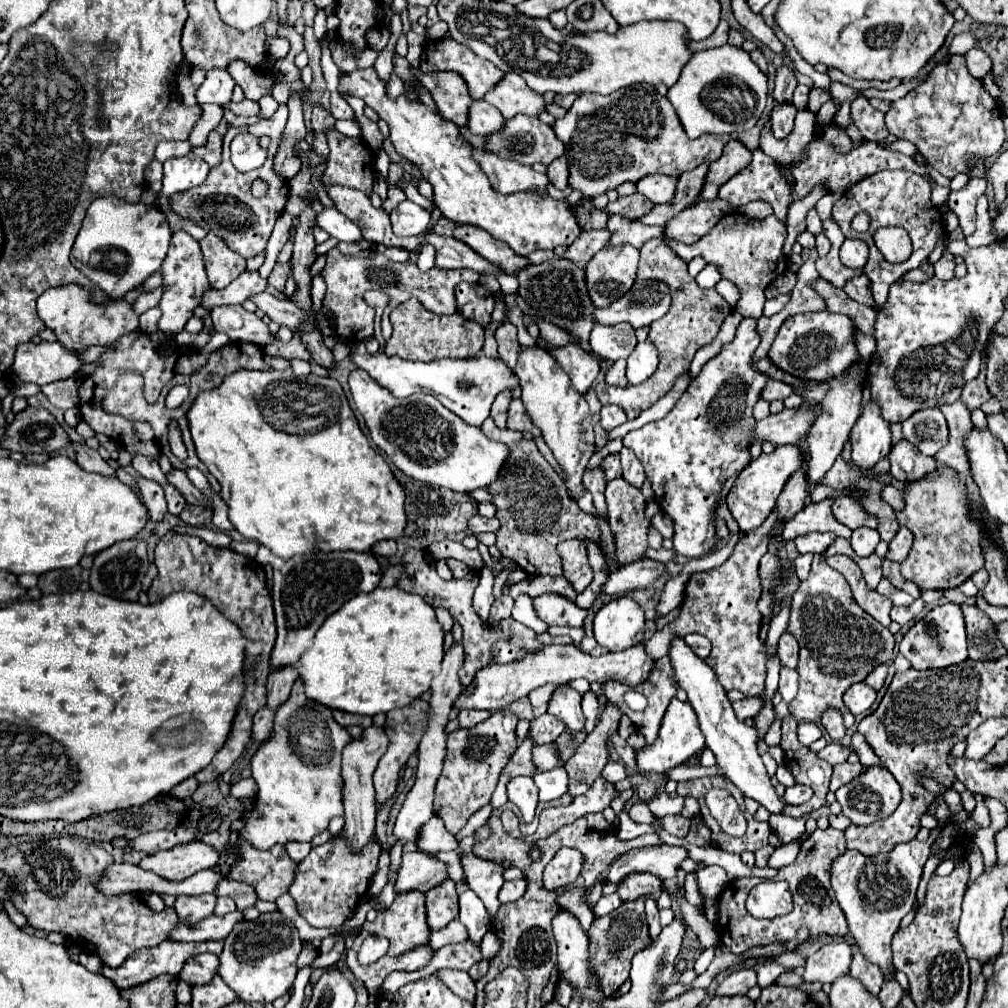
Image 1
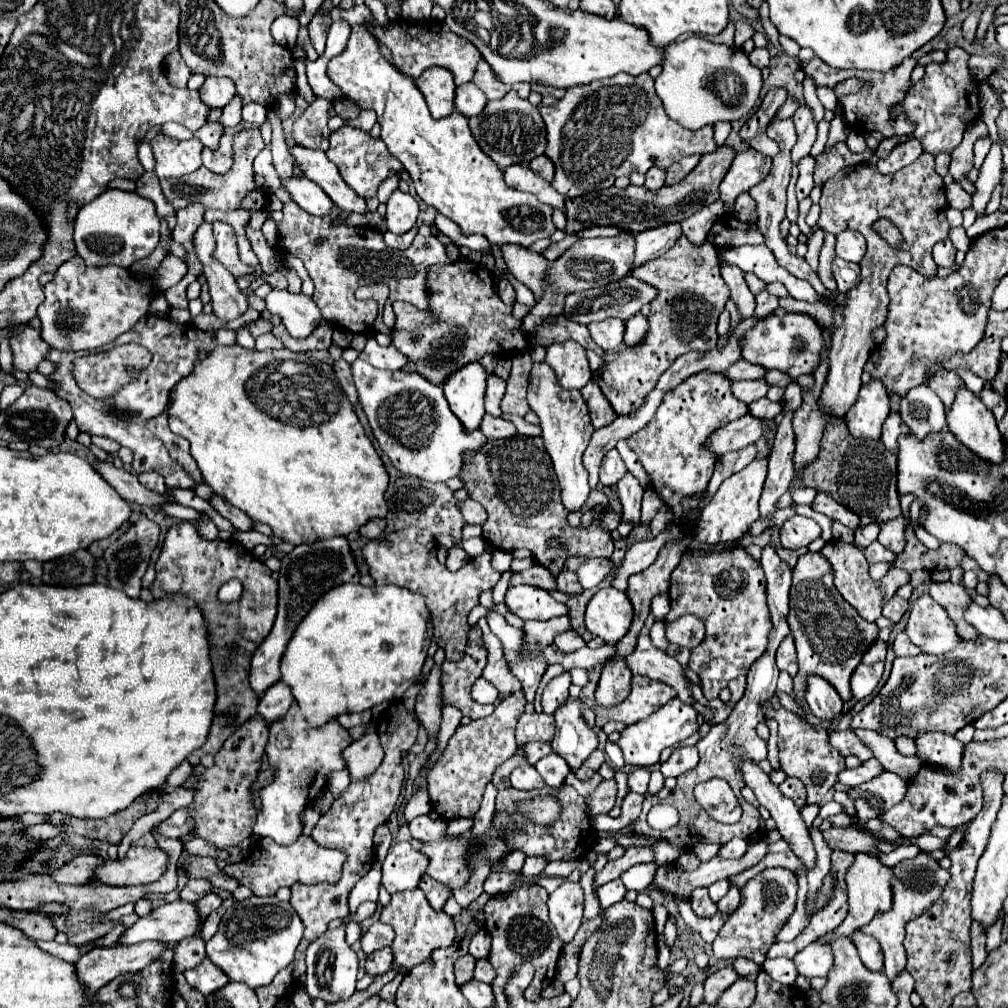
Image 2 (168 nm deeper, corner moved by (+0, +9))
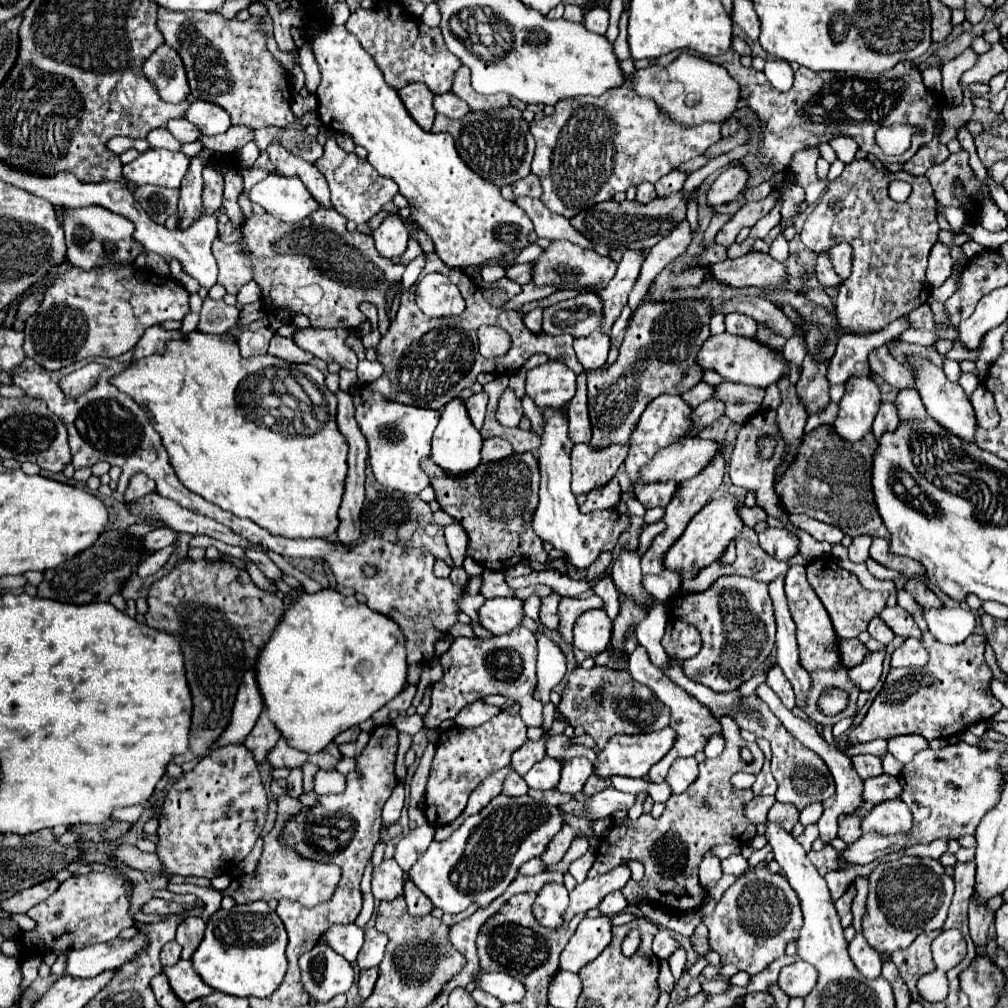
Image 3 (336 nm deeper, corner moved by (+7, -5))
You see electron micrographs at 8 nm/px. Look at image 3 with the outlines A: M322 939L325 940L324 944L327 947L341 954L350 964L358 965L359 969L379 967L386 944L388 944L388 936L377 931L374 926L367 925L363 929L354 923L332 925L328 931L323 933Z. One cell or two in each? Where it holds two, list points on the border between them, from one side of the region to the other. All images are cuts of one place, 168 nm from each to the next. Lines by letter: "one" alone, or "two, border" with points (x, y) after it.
A: two, border (364, 929), (363, 942), (357, 952), (356, 963)

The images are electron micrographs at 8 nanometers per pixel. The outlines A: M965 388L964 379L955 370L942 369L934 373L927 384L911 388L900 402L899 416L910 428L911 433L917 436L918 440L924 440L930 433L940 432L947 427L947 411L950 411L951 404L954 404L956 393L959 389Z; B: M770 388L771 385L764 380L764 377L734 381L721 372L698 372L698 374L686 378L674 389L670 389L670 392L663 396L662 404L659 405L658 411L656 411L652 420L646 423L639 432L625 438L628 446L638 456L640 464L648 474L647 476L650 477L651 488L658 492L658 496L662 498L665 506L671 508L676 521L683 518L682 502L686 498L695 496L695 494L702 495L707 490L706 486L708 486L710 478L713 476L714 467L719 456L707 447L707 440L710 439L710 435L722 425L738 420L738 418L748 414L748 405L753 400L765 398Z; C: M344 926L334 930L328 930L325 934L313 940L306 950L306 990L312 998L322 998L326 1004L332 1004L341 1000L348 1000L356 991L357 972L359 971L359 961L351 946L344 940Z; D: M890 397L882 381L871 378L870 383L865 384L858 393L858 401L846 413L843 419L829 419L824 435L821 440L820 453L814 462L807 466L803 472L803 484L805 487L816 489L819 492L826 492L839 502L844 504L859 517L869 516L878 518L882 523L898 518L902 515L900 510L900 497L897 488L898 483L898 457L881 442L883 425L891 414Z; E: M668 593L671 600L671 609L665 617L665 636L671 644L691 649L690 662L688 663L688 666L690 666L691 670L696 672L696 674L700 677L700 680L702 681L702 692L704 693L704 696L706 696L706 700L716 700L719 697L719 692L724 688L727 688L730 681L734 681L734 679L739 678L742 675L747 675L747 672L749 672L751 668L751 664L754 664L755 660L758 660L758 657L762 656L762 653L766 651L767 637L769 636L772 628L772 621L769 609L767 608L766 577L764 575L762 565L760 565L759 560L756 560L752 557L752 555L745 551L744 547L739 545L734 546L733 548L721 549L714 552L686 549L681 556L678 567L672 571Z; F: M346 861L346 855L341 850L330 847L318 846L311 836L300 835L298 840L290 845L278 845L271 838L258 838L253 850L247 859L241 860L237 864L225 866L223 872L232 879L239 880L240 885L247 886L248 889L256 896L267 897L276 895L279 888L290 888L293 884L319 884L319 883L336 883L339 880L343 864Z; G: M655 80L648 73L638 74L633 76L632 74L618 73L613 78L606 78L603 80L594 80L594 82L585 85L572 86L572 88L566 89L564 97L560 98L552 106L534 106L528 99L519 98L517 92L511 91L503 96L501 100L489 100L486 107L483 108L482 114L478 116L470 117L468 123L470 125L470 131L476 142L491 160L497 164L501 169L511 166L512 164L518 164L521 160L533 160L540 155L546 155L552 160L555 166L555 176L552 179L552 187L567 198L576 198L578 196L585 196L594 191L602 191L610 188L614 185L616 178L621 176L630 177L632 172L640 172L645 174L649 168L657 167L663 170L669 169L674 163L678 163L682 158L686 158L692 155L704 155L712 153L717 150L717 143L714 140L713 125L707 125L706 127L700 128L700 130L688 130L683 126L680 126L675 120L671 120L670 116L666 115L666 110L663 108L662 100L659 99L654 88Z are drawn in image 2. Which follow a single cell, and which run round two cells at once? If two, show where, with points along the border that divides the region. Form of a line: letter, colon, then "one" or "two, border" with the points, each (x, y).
A: two, border (927, 384), (938, 397), (947, 410)
B: two, border (735, 381), (732, 384), (731, 391), (747, 405)
C: one
D: two, border (843, 418), (847, 430), (856, 439), (880, 441)
E: two, border (666, 623), (685, 614), (693, 614), (701, 621), (704, 635), (700, 643), (691, 649)
F: one
G: two, border (539, 106), (538, 111), (545, 125), (545, 154)

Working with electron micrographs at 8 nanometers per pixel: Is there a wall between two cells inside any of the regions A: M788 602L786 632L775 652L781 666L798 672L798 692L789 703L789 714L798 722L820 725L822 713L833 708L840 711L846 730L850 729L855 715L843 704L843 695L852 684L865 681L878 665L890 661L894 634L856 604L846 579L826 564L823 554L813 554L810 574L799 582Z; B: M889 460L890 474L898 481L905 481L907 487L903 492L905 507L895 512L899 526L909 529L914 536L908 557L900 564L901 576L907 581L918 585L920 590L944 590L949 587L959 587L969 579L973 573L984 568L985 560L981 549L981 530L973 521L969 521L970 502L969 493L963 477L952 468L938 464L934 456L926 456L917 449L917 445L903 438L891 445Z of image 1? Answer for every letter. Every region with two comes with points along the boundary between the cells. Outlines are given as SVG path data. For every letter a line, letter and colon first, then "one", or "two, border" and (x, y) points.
A: two, border (786, 632), (798, 644), (796, 669)
B: two, border (938, 464), (931, 472), (907, 484)

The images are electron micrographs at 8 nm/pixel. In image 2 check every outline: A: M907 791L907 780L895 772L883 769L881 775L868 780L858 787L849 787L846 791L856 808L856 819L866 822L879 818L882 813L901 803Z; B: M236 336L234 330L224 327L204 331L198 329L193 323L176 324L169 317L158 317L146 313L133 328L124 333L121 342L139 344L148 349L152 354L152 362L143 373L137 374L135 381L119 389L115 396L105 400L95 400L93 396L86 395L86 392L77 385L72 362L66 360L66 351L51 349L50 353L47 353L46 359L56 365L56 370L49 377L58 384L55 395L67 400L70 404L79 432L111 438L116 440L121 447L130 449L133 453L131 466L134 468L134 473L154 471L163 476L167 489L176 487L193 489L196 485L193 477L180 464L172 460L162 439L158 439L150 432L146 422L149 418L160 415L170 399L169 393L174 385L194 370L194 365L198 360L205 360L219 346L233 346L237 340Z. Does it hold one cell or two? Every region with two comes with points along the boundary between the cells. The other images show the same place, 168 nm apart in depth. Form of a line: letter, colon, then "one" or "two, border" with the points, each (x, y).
A: one
B: one

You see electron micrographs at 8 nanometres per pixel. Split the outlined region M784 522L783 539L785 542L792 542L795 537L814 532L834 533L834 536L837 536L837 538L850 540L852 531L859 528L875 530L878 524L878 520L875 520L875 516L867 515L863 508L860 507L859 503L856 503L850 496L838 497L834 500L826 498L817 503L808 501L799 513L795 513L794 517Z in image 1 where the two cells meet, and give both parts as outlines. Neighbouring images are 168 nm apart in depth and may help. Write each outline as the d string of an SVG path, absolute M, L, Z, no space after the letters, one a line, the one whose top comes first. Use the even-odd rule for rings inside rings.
M850 496L838 497L831 501L831 513L839 524L846 525L851 531L859 528L877 528L878 520L875 520L875 516L867 515Z
M831 498L813 503L808 501L805 507L794 517L784 521L783 539L792 542L795 537L809 533L834 533L837 538L851 539L852 531L846 525L839 524L831 513Z

